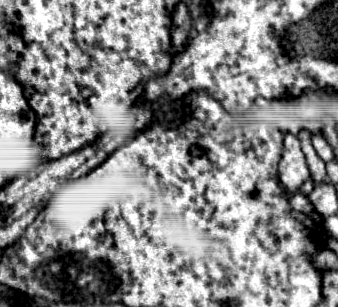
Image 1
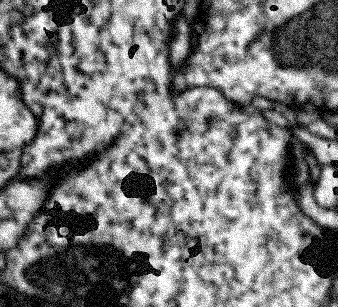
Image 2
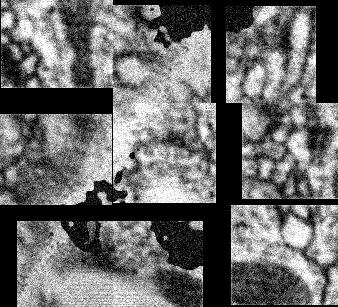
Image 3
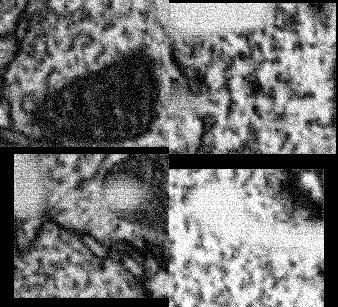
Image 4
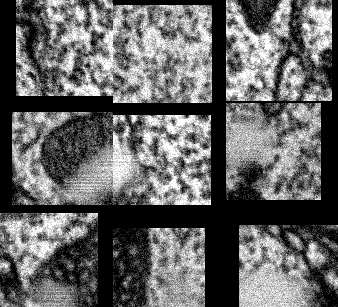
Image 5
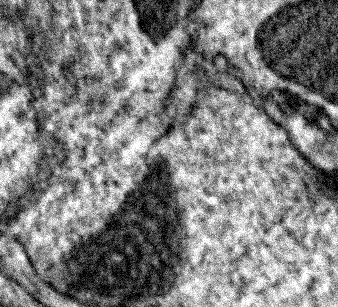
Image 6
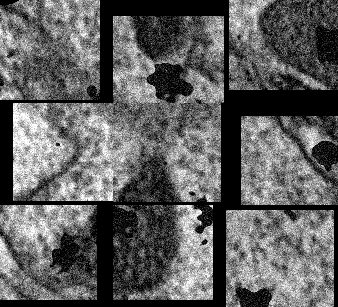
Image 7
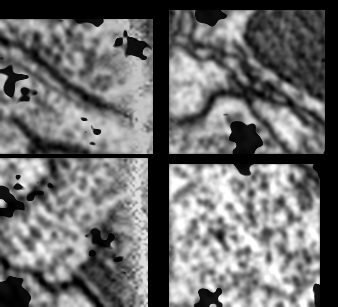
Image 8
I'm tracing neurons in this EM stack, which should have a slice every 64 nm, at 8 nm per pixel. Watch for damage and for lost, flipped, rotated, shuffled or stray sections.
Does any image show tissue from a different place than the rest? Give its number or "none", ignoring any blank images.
3

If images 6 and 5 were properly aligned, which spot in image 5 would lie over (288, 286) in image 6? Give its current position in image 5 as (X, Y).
(162, 86)

